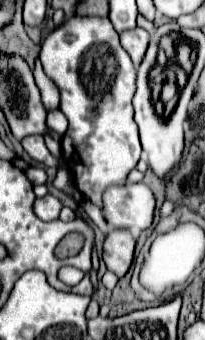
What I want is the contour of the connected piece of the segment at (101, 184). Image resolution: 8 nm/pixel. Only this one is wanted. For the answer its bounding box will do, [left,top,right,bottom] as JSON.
[39,16,141,208]

